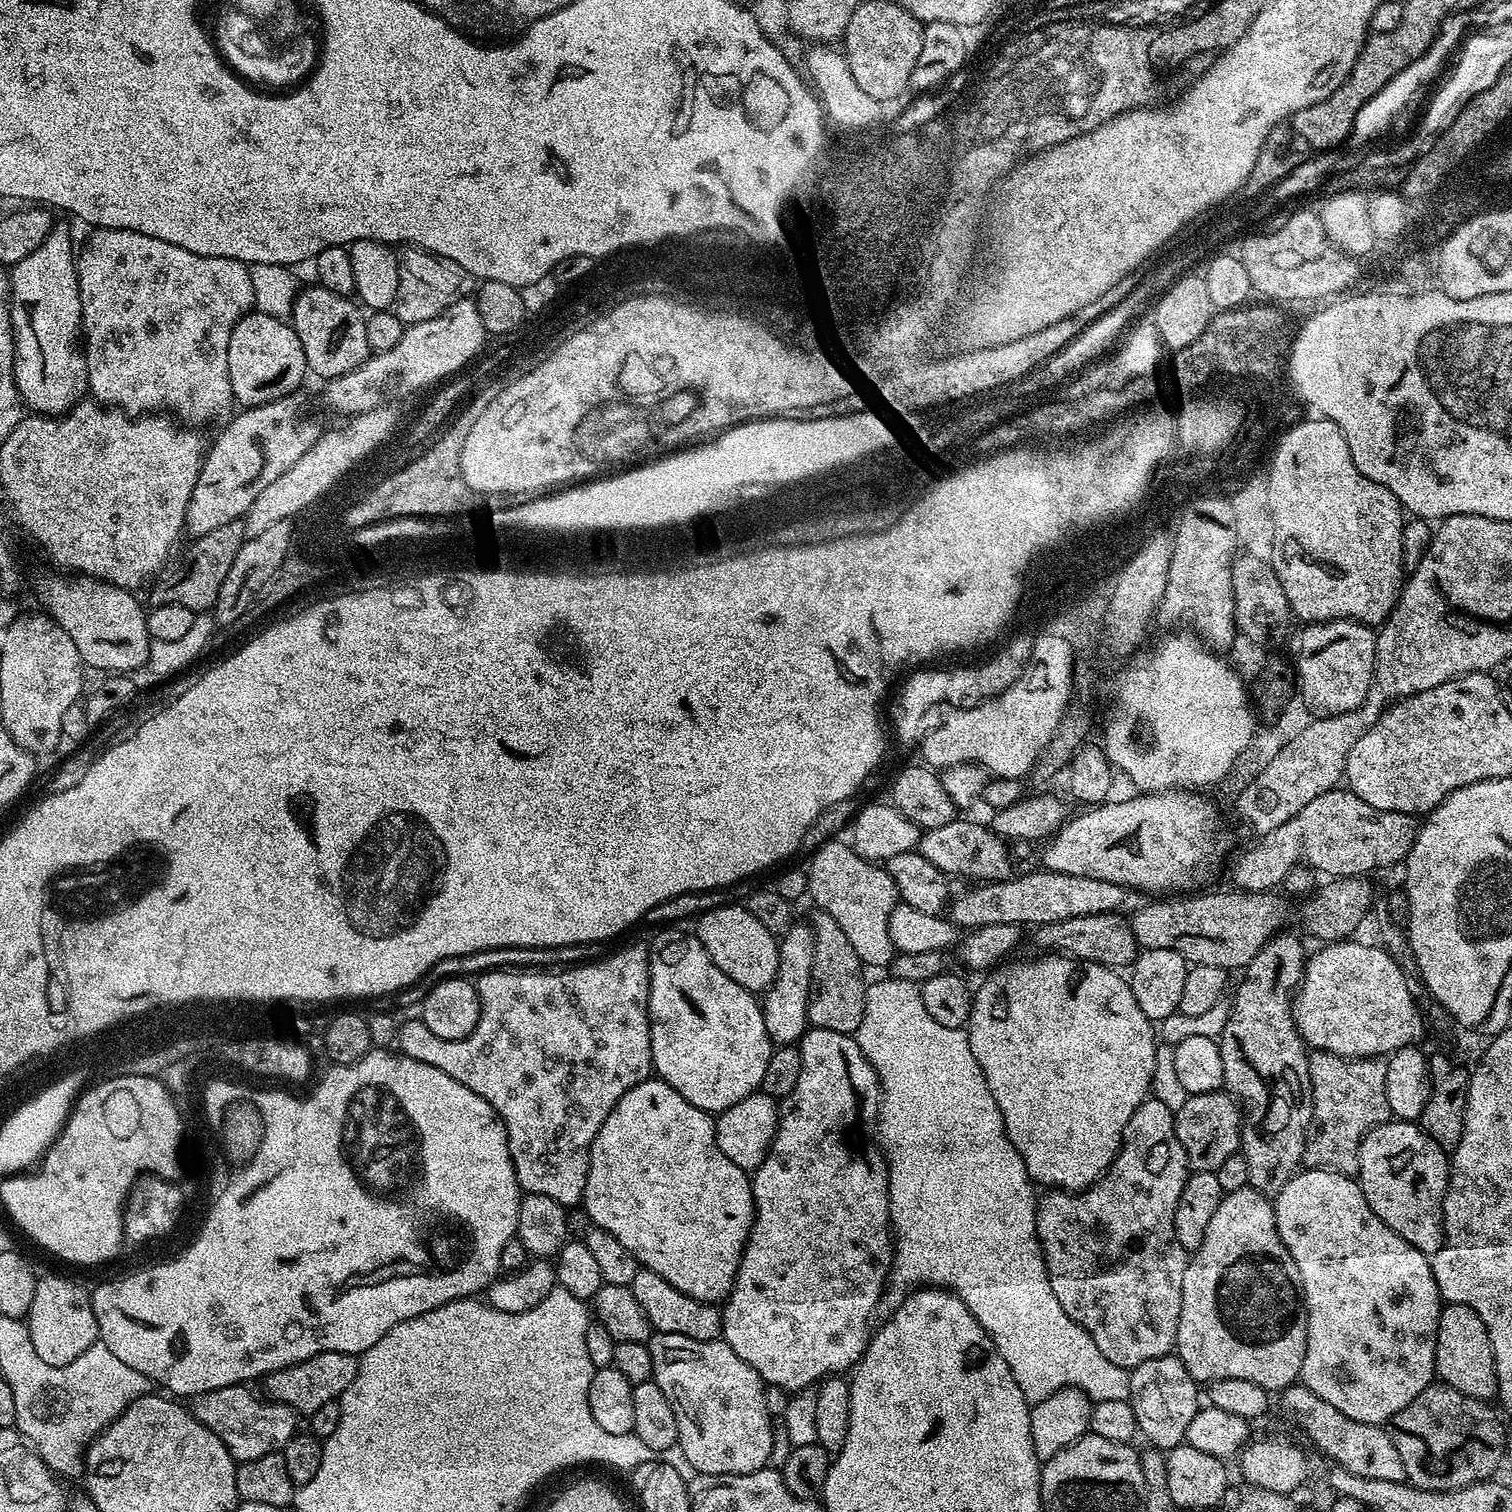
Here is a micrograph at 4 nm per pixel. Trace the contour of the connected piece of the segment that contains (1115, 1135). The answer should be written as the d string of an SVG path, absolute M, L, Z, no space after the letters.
M1040 954L1037 960L1020 960L1017 964L1008 964L1010 962L1001 963L999 966L991 969L983 977L984 981L980 984L980 989L975 989L972 997L972 1013L968 1015L968 1023L966 1031L968 1033L968 1041L970 1042L970 1050L974 1050L974 1058L978 1058L978 1066L982 1066L982 1074L986 1078L986 1082L990 1086L990 1094L994 1094L994 1102L998 1102L998 1110L1004 1119L1004 1129L1010 1138L1010 1142L1014 1142L1014 1150L1018 1150L1018 1154L1022 1154L1022 1158L1026 1162L1026 1170L1028 1175L1032 1177L1037 1185L1048 1184L1044 1186L1051 1186L1056 1190L1083 1190L1089 1184L1096 1183L1097 1180L1103 1176L1105 1170L1112 1165L1112 1160L1116 1157L1116 1152L1120 1149L1120 1142L1124 1135L1124 1127L1126 1122L1130 1122L1130 1118L1134 1114L1134 1110L1138 1110L1138 1106L1149 1095L1152 1086L1152 1075L1155 1072L1155 1050L1158 1043L1158 1032L1154 1027L1153 1021L1146 1018L1146 1014L1142 1014L1142 1006L1138 1006L1138 1002L1132 993L1131 983L1127 979L1124 980L1119 971L1107 968L1101 964L1095 964L1089 960L1077 960L1076 957L1067 954Z

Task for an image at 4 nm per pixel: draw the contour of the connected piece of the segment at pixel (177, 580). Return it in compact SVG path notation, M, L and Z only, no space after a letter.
M243 519L226 522L226 526L210 530L210 534L195 537L191 541L192 545L185 550L180 565L165 580L155 581L157 584L152 588L151 603L186 606L186 610L194 613L209 611L218 598L218 590L222 590L222 582L226 582L226 574L230 574L230 566L234 566L234 558L238 558L238 550L245 539L246 524Z

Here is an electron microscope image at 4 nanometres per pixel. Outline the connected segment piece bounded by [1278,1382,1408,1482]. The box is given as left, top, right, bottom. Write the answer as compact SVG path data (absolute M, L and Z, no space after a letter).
M1295 1382L1281 1391L1278 1398L1280 1398L1281 1410L1316 1443L1318 1451L1325 1452L1336 1463L1337 1469L1349 1472L1352 1476L1382 1478L1382 1482L1407 1481L1406 1466L1402 1466L1402 1457L1398 1454L1387 1427L1366 1422L1354 1422L1350 1418L1346 1418L1346 1414L1342 1414L1342 1410L1334 1410L1334 1406L1330 1406L1330 1402L1322 1402L1322 1398L1318 1398L1318 1394L1314 1394L1305 1384L1299 1382Z

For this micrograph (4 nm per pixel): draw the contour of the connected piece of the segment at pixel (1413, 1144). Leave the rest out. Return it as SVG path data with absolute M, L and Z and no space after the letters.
M1393 1119L1364 1135L1358 1158L1358 1183L1370 1210L1394 1234L1431 1258L1444 1246L1444 1196L1448 1193L1450 1156L1424 1133L1419 1123Z

